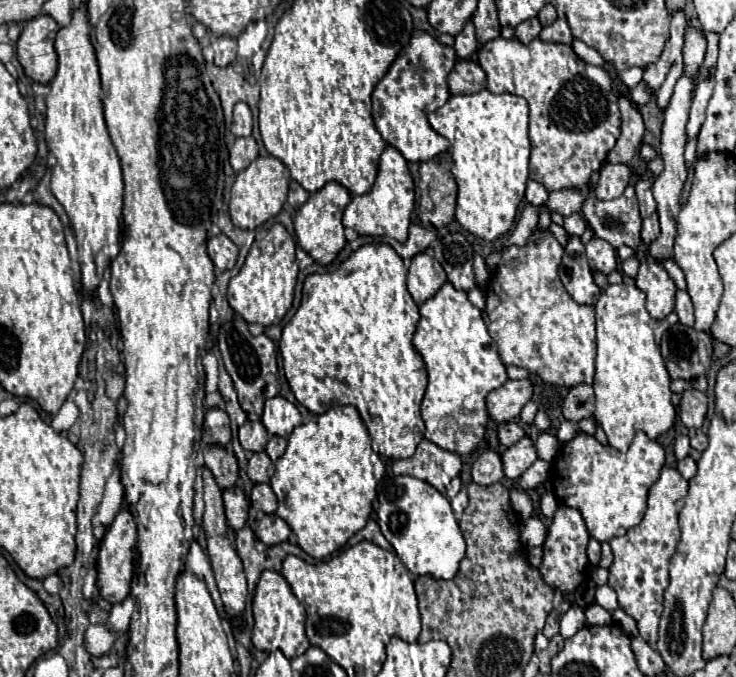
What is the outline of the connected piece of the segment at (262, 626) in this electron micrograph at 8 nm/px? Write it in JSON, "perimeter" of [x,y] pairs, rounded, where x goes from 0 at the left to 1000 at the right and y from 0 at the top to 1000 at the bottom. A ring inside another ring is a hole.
{"perimeter":[[[360,842],[360,848],[355,848],[344,880],[344,913],[346,925],[341,945],[349,960],[357,963],[382,960],[390,972],[404,972],[423,954],[414,939],[414,895],[395,874],[390,857],[379,845]]]}

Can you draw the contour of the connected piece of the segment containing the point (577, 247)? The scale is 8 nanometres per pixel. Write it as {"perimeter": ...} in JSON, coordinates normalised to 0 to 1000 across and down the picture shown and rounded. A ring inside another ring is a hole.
{"perimeter":[[[773,352],[760,396],[760,411],[776,440],[787,449],[806,449],[817,437],[817,425],[808,419],[803,396],[798,390],[789,352]]]}

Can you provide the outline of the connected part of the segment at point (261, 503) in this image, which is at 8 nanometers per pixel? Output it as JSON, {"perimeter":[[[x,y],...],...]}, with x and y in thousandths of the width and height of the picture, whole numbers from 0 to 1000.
{"perimeter":[[[346,715],[344,727],[341,727],[341,747],[346,753],[357,753],[360,759],[374,759],[376,733],[371,730],[365,715]]]}

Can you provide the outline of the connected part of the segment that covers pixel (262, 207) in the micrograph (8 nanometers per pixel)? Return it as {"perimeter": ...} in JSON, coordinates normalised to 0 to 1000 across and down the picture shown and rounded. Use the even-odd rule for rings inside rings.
{"perimeter":[[[352,230],[333,248],[330,254],[322,257],[319,272],[314,278],[314,295],[311,295],[311,316],[314,325],[322,337],[330,340],[346,340],[365,322],[374,322],[390,295],[390,278],[393,278],[393,251],[390,245],[374,233],[374,230]]]}

